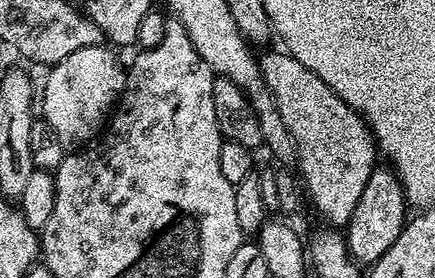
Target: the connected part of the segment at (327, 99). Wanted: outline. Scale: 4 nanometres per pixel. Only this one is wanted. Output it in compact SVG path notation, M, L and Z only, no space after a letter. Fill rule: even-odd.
M287 51L268 53L259 58L266 87L274 95L278 115L286 123L286 131L296 144L295 164L300 165L298 177L312 205L336 227L345 226L354 214L355 204L367 180L378 165L378 146L372 130L356 110L337 95L310 67L302 67Z

